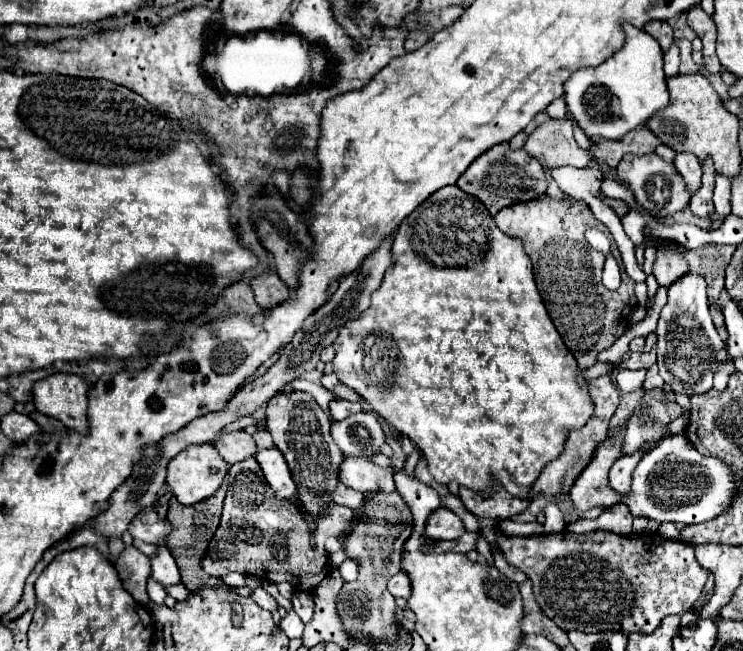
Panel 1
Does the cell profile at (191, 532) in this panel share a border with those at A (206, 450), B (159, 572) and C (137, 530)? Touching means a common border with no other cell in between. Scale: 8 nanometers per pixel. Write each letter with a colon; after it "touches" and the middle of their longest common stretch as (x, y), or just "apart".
A: touches (196, 502)
B: touches (174, 559)
C: touches (171, 528)

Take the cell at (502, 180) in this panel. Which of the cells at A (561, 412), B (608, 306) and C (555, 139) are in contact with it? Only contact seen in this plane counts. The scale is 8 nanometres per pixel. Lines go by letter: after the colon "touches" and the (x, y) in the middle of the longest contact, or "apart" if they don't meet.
A: touches (476, 199)
B: touches (519, 202)
C: touches (534, 158)

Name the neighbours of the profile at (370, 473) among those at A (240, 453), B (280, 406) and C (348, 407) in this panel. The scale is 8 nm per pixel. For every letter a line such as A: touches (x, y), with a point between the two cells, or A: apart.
A: apart
B: touches (339, 469)
C: apart

